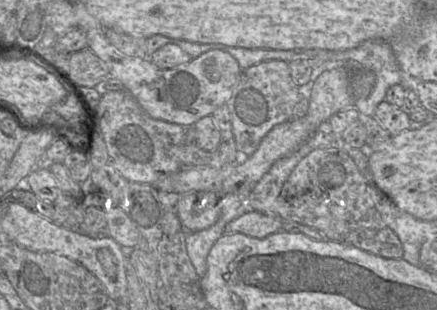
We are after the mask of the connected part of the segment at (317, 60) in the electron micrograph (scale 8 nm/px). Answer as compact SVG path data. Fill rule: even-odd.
M153 35L146 38L146 58L150 57L162 46L166 44L174 44L186 52L192 59L199 57L201 54L210 50L220 50L230 54L235 58L242 70L253 65L269 60L282 60L287 63L294 60L307 60L311 68L324 65L324 71L333 68L347 68L350 72L354 69L359 71L369 71L375 76L375 85L371 93L356 101L354 108L357 109L362 117L374 116L375 110L379 103L385 100L387 90L396 84L403 84L406 76L402 73L394 53L394 43L383 40L365 41L359 46L342 51L330 51L323 49L308 49L308 50L273 50L273 49L247 49L240 47L230 47L222 44L202 44L186 40L172 39L163 35Z

